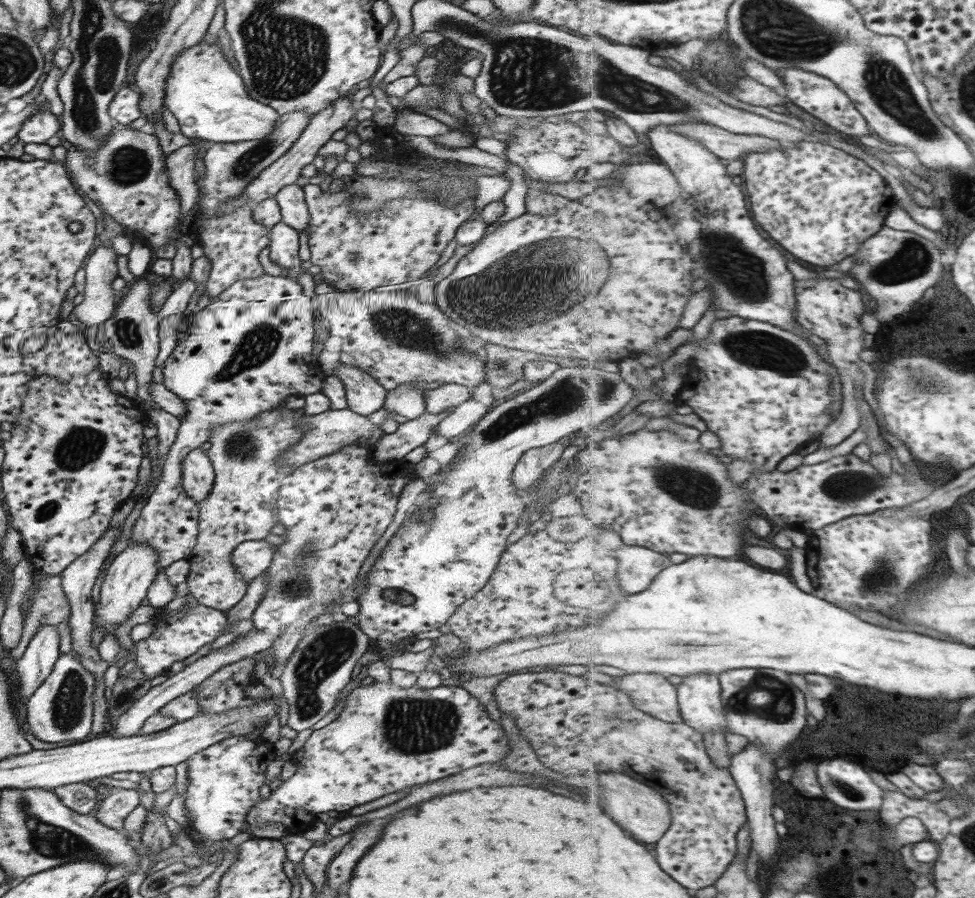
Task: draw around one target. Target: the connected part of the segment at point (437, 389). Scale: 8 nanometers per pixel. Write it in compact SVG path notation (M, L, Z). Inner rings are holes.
M447 383L432 385L431 389L424 392L425 411L435 414L449 407L455 408L470 398L470 395L471 389L465 385Z

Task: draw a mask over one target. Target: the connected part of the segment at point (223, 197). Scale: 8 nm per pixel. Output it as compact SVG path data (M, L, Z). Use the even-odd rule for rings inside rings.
M297 110L287 115L283 114L276 120L273 132L267 138L247 142L213 143L200 154L205 172L202 174L203 177L196 176L198 213L187 235L195 238L202 248L202 254L210 260L207 282L204 286L204 294L207 296L217 296L237 280L259 278L265 274L257 261L257 256L259 251L268 245L269 228L252 219L251 202L236 206L236 209L230 212L218 212L218 208L220 204L240 195L245 185L251 182L260 170L267 168L285 154L305 129L310 118L311 114Z

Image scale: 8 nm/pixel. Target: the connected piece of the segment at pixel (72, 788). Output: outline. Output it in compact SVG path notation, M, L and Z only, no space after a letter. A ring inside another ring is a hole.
M83 782L66 784L51 789L58 799L80 815L89 816L97 806L97 793Z

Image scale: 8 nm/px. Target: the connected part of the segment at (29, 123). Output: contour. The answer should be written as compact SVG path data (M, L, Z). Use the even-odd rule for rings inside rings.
M37 109L20 124L17 138L25 144L45 144L46 140L59 135L60 121L49 109Z

